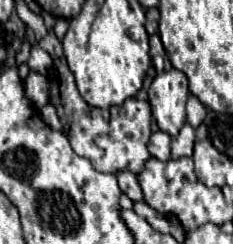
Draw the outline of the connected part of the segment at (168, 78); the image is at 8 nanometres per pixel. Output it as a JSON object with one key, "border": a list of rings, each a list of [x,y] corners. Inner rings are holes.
{"border":[[[170,69],[156,75],[148,89],[148,101],[160,131],[176,137],[180,127],[186,123],[188,95],[188,79],[182,71]]]}

